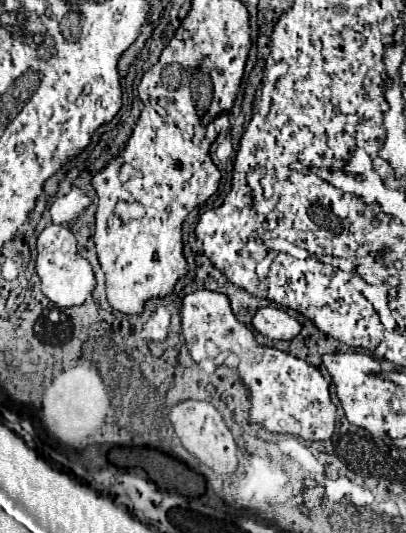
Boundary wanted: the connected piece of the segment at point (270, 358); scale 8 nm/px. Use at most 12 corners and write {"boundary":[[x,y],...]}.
{"boundary":[[187,294],[195,362],[239,354],[251,422],[331,438],[337,414],[321,372],[259,346],[227,297]]}

